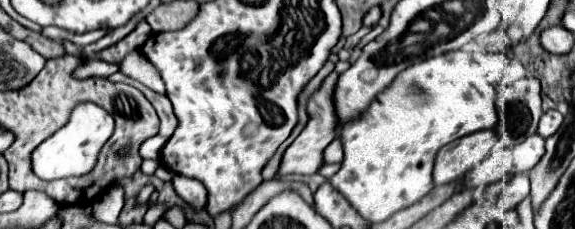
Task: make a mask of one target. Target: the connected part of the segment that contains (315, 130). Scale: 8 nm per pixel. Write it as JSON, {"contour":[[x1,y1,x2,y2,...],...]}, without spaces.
{"contour":[[331,72,323,80,323,84,319,86,319,90,309,98,309,102,307,102,309,122,303,128,303,132,285,150,285,154,281,158,281,164,279,164,279,170,277,170,277,178,289,176,289,174,315,174,321,168,321,164,323,164,323,150,337,136,337,132,335,132,335,128,337,128,337,116,335,116,335,104,333,104,333,90,335,90,337,78,339,78,339,74]]}

